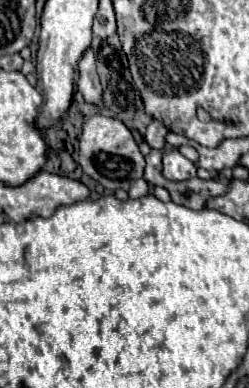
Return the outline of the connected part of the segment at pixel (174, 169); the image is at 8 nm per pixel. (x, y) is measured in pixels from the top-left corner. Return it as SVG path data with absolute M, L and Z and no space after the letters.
M168 149L162 157L164 177L170 181L186 181L196 177L196 165L186 159L178 149Z

